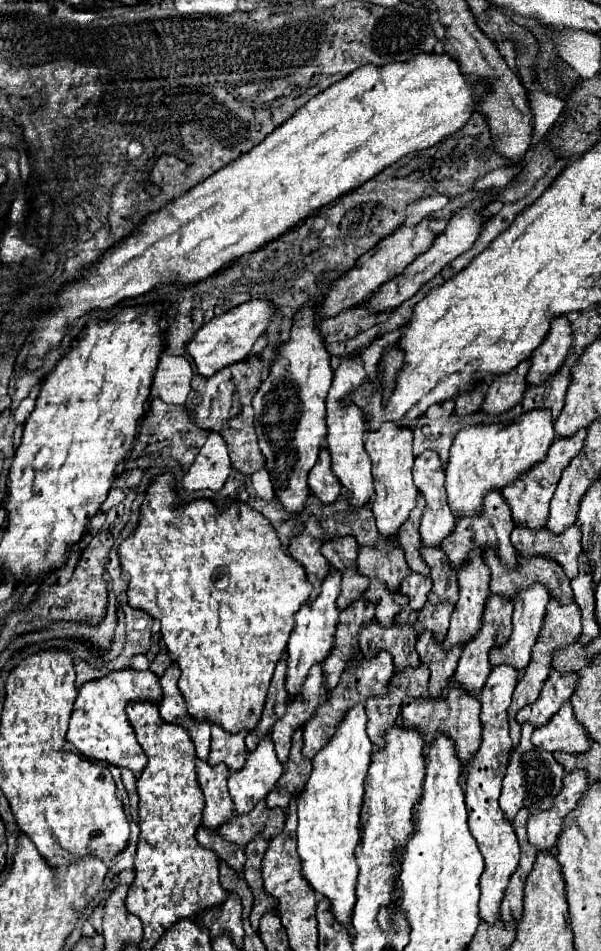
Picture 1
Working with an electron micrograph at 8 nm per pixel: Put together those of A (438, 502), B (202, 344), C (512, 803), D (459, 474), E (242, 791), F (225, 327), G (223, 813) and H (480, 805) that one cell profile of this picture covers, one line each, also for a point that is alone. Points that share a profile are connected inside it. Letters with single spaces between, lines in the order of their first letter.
A
B F
C
D
E
G
H

